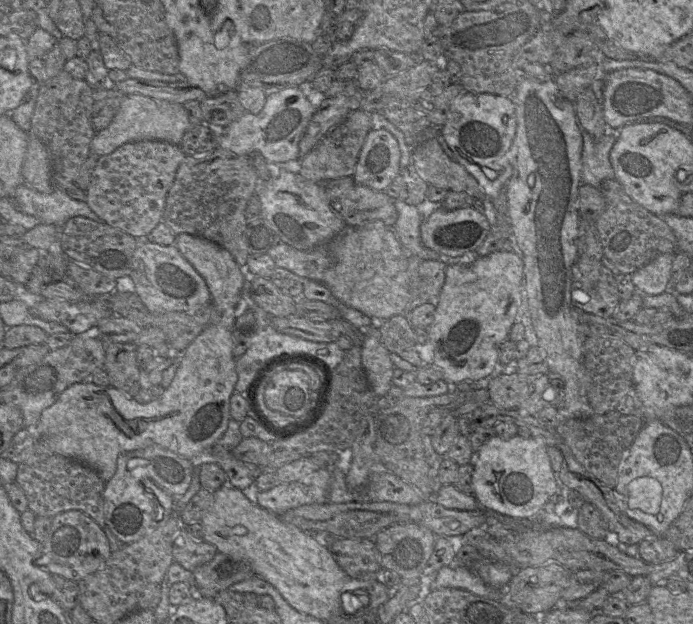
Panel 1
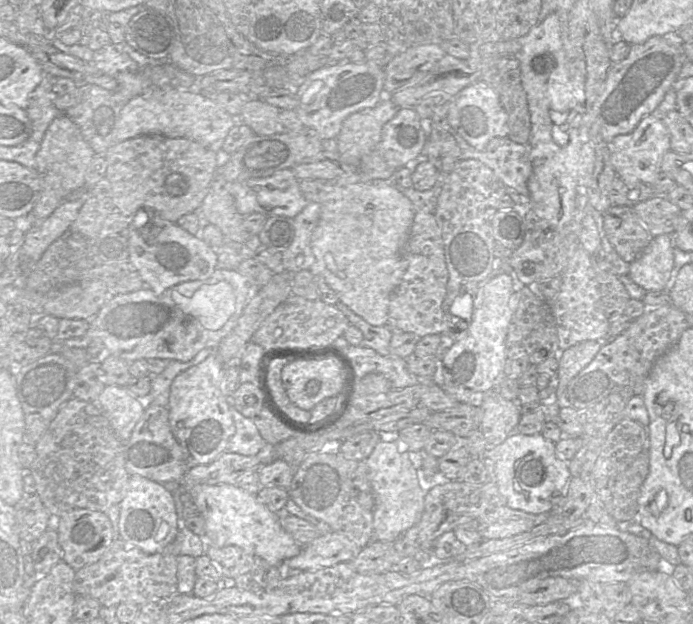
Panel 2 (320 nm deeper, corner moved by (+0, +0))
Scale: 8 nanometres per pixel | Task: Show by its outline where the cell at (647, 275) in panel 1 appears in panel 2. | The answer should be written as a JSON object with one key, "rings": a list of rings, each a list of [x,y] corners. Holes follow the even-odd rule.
{"rings":[[[669,234],[651,239],[642,254],[630,265],[629,276],[644,290],[658,291],[666,287],[674,268],[674,241]]]}

